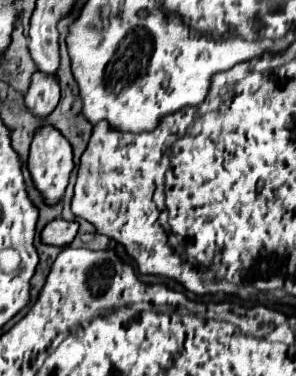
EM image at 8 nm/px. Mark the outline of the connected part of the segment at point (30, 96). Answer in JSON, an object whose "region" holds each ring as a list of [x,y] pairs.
{"region":[[[40,71],[32,73],[32,85],[24,95],[26,107],[38,117],[46,117],[54,111],[60,99],[60,87],[56,75],[40,75]]]}

